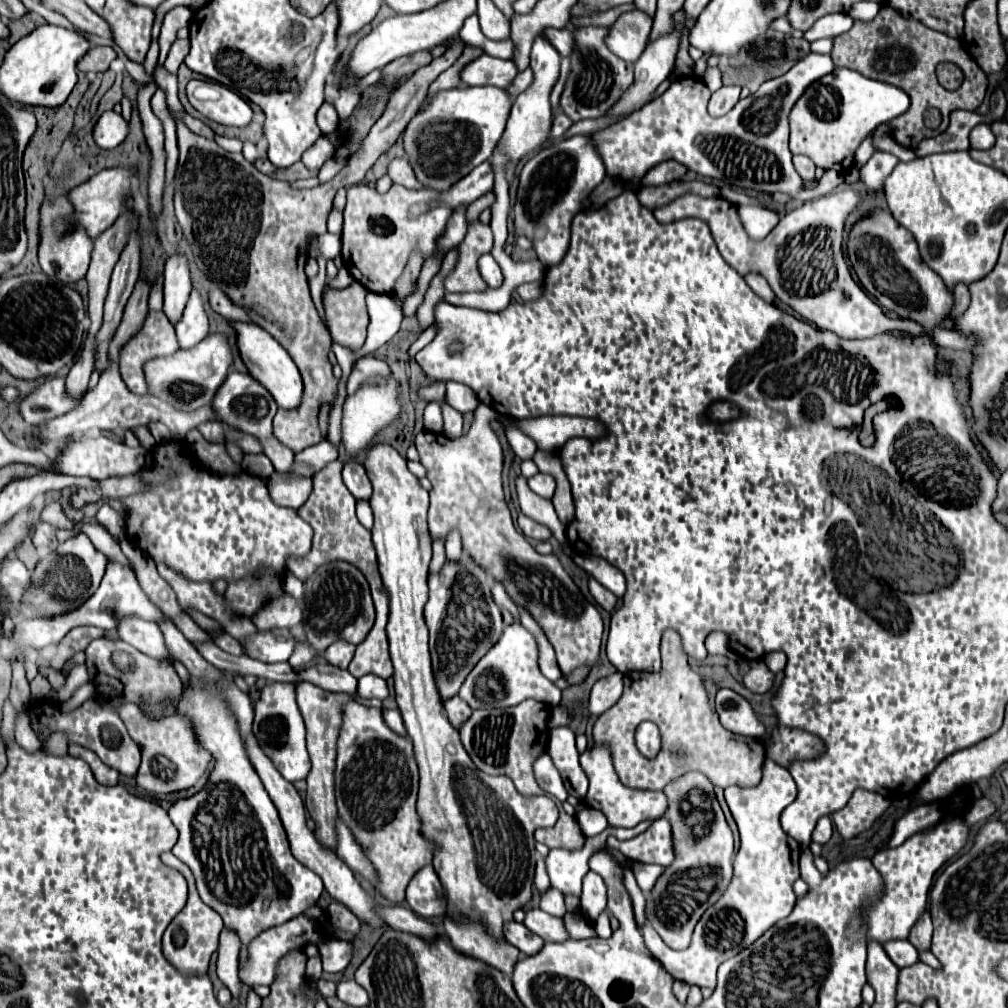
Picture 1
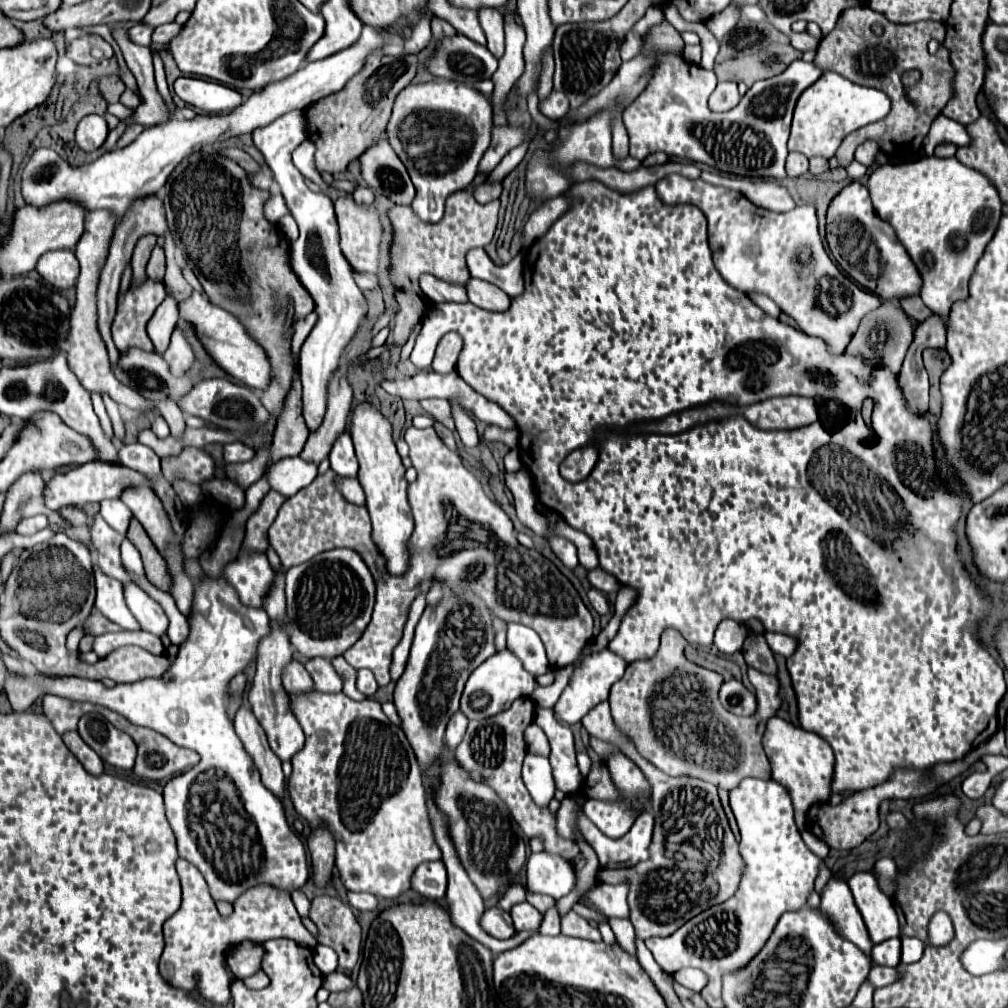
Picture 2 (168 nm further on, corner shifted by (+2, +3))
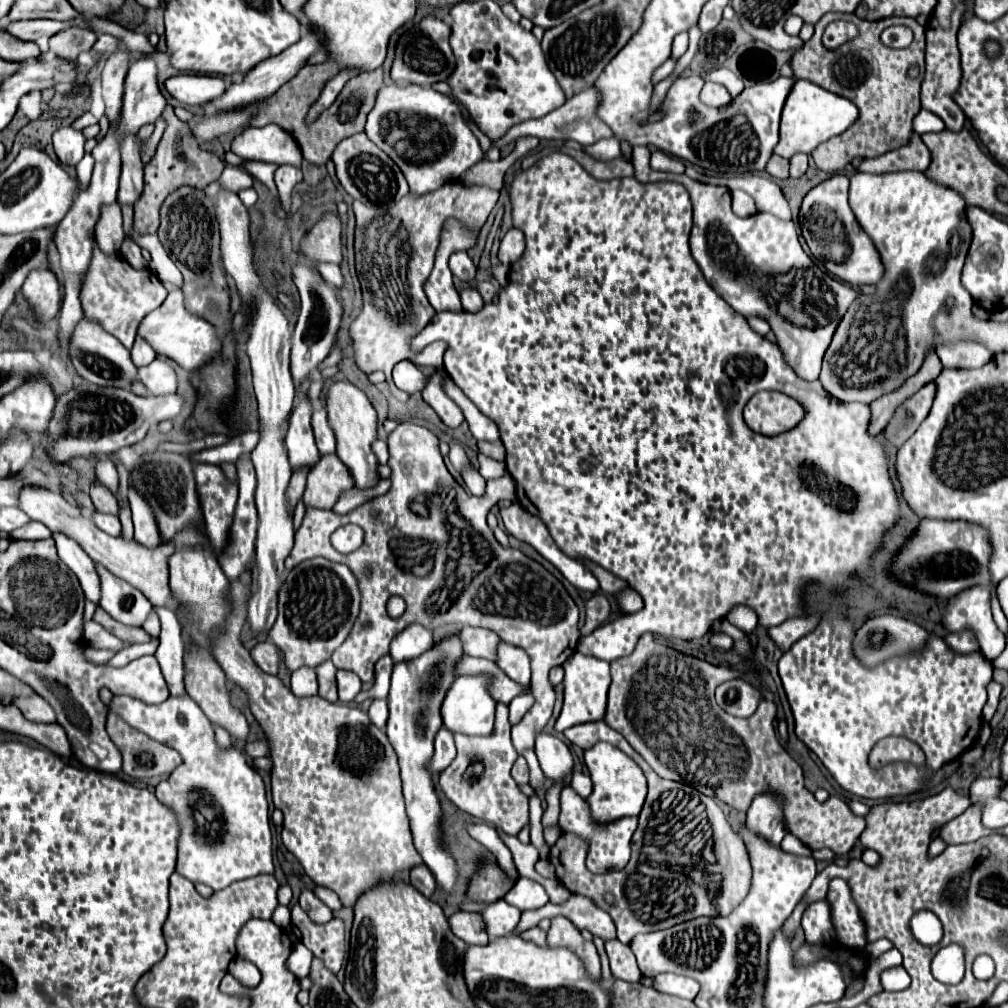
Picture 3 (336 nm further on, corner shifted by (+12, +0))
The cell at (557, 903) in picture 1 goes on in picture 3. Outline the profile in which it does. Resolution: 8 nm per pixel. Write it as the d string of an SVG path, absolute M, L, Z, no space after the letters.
M532 927L532 929L524 931L520 937L524 937L524 941L532 941L532 943L536 943L540 947L546 945L546 933L542 929L538 929L538 927Z

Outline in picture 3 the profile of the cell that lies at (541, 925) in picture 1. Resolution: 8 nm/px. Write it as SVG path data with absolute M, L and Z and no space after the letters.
M504 899L490 903L484 911L482 911L484 923L486 923L486 933L490 939L496 937L504 937L510 935L518 921L520 921L520 911L512 905L508 905Z

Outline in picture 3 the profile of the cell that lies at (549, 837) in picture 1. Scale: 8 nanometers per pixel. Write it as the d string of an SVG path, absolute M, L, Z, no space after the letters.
M496 705L496 721L494 731L486 737L466 737L454 735L458 755L452 765L442 771L442 791L444 795L462 811L470 813L476 819L492 823L500 827L508 835L518 835L528 825L528 797L518 789L516 781L510 775L510 769L518 757L512 739L510 739L510 723L508 723L508 707Z

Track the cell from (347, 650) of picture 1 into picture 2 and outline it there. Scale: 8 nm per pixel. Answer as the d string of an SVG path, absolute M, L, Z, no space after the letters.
M336 656L332 660L332 666L344 678L344 690L342 692L352 700L364 700L364 694L356 690L356 670L344 660L344 656Z

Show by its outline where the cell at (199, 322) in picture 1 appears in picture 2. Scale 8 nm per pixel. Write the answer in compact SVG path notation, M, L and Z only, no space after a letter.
M176 328L176 330L174 330L172 340L170 340L170 346L168 346L168 350L164 352L164 358L166 358L166 362L170 364L170 370L172 370L174 374L184 374L184 372L190 368L190 364L192 364L192 360L194 360L194 352L192 352L192 346L190 346L190 342L186 340L182 328Z

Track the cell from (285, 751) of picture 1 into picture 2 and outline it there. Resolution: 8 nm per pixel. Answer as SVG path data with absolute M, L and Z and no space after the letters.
M272 622L272 634L266 636L266 640L262 640L260 644L262 646L258 646L258 668L256 668L252 688L248 692L248 702L252 706L254 716L258 718L260 726L264 728L264 732L268 736L272 752L282 762L290 762L292 756L298 754L304 746L304 732L300 728L300 722L296 722L296 716L292 712L292 702L288 700L288 694L282 686L282 672L288 666L288 662L292 662L294 648L292 648L286 632L280 630L274 622Z

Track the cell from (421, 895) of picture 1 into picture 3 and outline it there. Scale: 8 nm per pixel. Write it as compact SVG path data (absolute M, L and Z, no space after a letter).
M418 865L410 871L410 883L420 891L424 893L424 897L432 897L434 889L436 889L436 879L432 877L430 869L426 865Z

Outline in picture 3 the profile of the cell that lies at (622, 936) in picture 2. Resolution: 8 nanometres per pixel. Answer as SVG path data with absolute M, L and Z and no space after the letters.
M618 939L606 943L606 953L610 959L610 969L616 979L628 981L628 983L638 983L642 979L642 973L636 965L636 957L630 951L628 945L622 945Z

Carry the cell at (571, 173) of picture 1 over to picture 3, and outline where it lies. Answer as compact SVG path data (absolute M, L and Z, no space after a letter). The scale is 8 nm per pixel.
M612 137L612 139L604 139L604 141L598 141L598 143L590 145L590 147L586 147L584 151L590 153L592 157L600 159L600 161L610 161L610 159L616 159L616 157L622 155L622 153L620 153L620 143L616 141L616 137Z

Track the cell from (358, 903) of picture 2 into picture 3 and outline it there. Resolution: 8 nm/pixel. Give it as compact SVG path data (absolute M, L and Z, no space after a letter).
M316 885L312 891L314 891L314 893L316 893L316 897L318 897L324 905L328 905L332 911L342 909L342 903L340 903L338 895L336 895L336 893L332 893L330 889L326 889L326 887L318 887L318 885Z

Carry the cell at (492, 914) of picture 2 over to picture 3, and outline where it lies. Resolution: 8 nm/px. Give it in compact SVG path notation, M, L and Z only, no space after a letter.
M458 911L448 917L448 923L450 923L450 929L456 933L456 937L466 941L468 945L486 945L488 943L488 935L486 935L480 913Z

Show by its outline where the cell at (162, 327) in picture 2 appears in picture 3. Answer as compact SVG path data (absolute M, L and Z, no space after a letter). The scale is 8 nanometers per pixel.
M136 337L136 343L130 349L130 357L132 357L132 363L136 367L144 367L144 365L150 365L150 361L156 359L156 353L148 343L144 343L140 337Z

